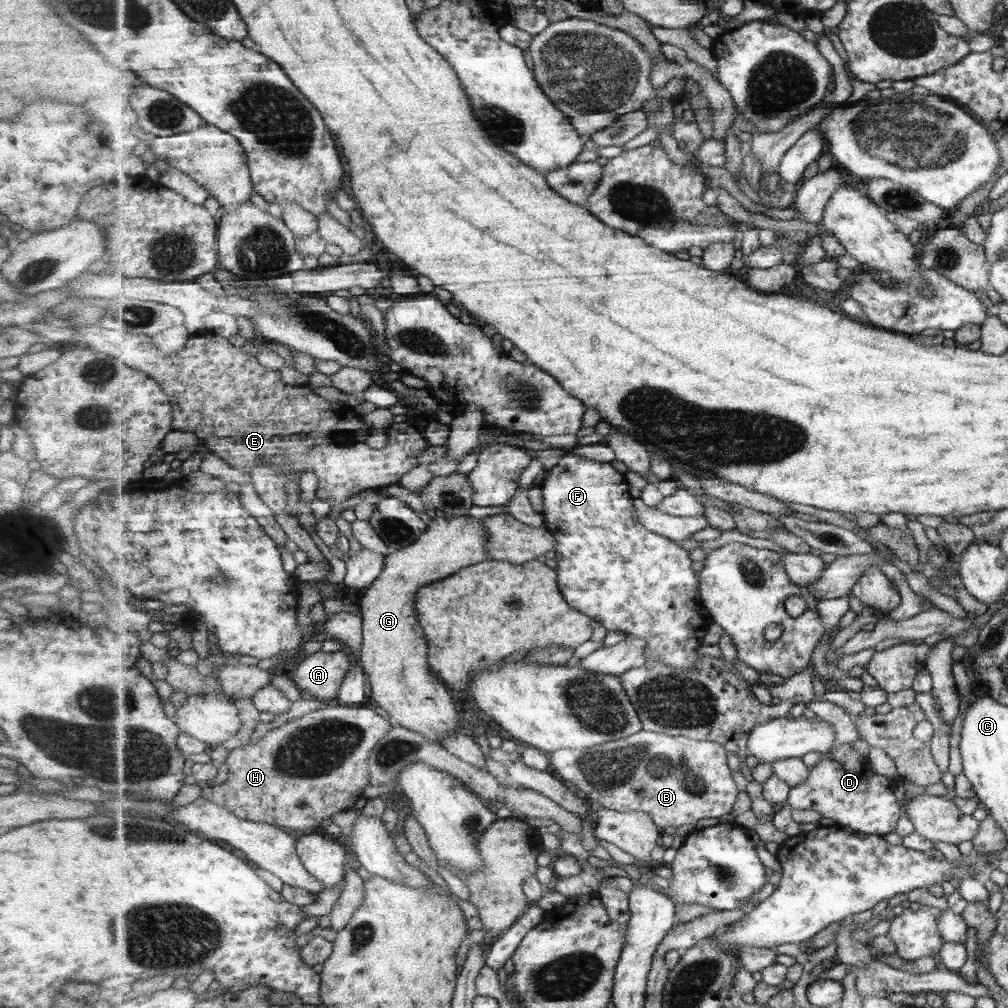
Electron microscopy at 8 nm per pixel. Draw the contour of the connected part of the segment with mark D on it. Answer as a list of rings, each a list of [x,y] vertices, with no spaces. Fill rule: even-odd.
[[[843,743],[826,752],[822,755],[822,760],[811,768],[809,779],[805,783],[792,787],[789,798],[791,808],[816,810],[821,812],[825,818],[832,819],[834,824],[847,828],[851,827],[855,832],[869,833],[870,835],[885,835],[889,832],[895,832],[897,822],[903,814],[903,810],[899,806],[899,800],[895,796],[894,788],[900,782],[899,779],[889,779],[873,773],[867,757],[861,755],[851,743]]]

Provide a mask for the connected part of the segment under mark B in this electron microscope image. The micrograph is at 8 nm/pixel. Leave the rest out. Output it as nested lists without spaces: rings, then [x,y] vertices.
[[[641,730],[637,735],[598,744],[586,749],[561,749],[549,754],[555,773],[571,781],[584,796],[589,796],[611,810],[619,812],[643,811],[653,817],[662,830],[683,824],[695,824],[701,818],[719,818],[729,814],[740,793],[733,772],[727,764],[727,750],[723,744],[697,741],[685,736],[665,735]]]

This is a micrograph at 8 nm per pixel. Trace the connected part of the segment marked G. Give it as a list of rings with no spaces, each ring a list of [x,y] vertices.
[[[469,514],[436,516],[416,543],[386,555],[383,572],[366,590],[359,605],[363,617],[361,664],[368,674],[369,687],[372,688],[371,704],[384,709],[395,724],[420,733],[437,744],[441,744],[444,737],[453,737],[459,733],[461,718],[459,718],[459,710],[455,708],[456,694],[441,678],[437,678],[437,674],[429,664],[428,637],[425,636],[425,630],[421,626],[415,608],[415,596],[421,588],[432,582],[443,580],[468,566],[489,561],[487,540],[489,540],[489,532],[480,519],[475,520]]]

